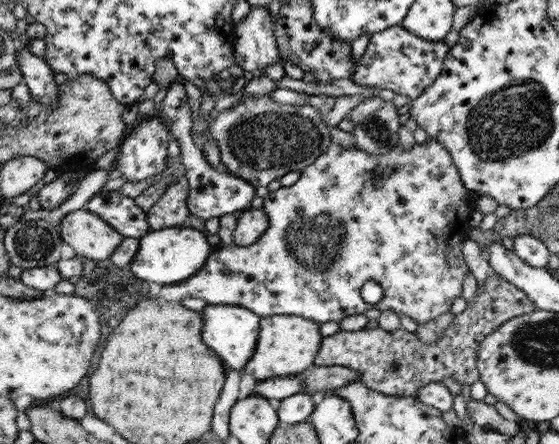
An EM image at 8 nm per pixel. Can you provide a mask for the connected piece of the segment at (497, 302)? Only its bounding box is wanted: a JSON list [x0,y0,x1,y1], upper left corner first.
[314,272,538,399]

